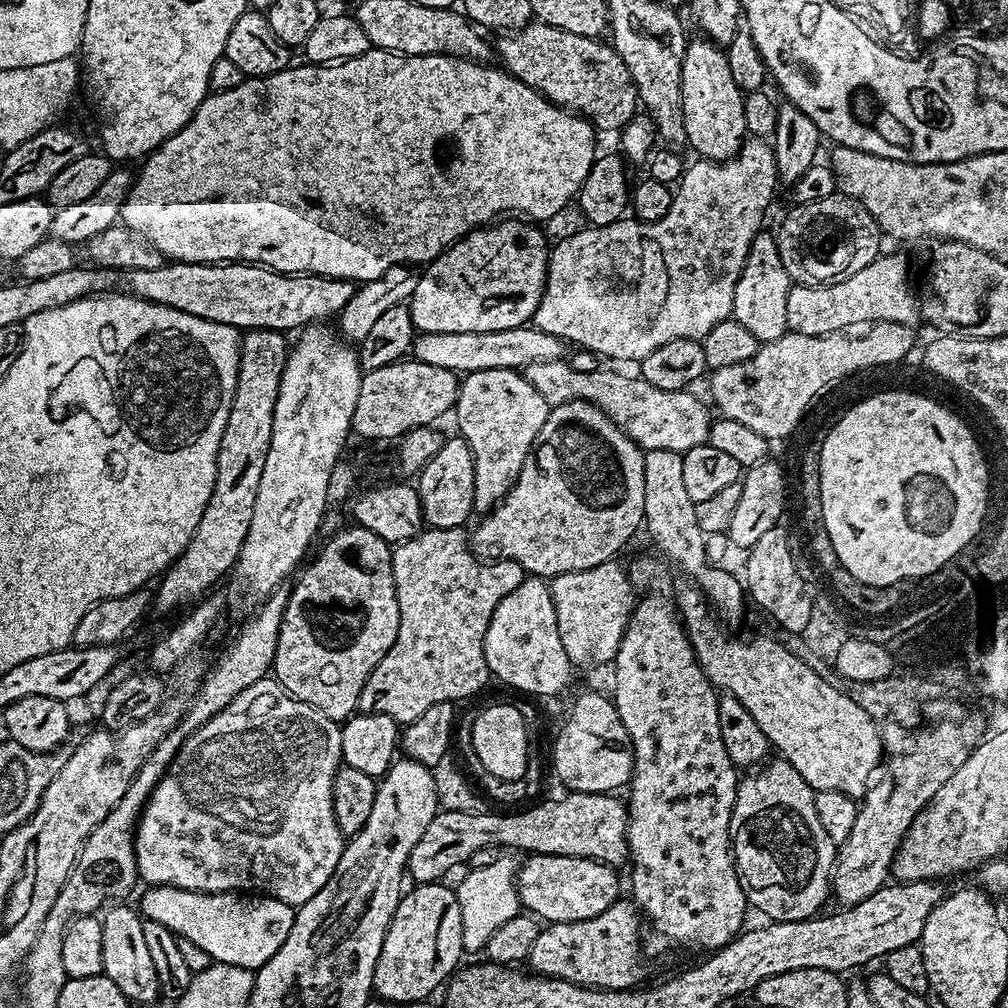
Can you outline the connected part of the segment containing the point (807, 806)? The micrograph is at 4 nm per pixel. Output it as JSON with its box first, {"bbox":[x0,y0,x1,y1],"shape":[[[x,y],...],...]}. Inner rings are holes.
{"bbox":[730,758,838,922],"shape":[[[783,758],[769,759],[759,770],[753,771],[739,781],[736,786],[736,801],[730,818],[732,836],[732,858],[736,862],[736,872],[744,887],[749,905],[756,908],[769,921],[794,922],[811,920],[821,911],[832,892],[832,868],[836,864],[838,846],[826,834],[814,810],[816,792]]]}

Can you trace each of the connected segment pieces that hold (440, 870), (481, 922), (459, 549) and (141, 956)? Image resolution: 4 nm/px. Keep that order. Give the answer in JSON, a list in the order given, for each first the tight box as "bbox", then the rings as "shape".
[{"bbox":[407,792,629,884],"shape":[[[568,792],[561,800],[544,800],[525,812],[508,810],[505,816],[495,810],[482,814],[437,811],[422,838],[418,838],[418,846],[410,850],[407,875],[411,879],[413,876],[416,884],[435,884],[459,864],[467,865],[473,854],[486,846],[537,856],[577,856],[620,866],[629,859],[628,805],[618,797],[606,792]]]},{"bbox":[454,854,521,953],"shape":[[[501,854],[497,860],[490,862],[490,866],[469,867],[468,873],[461,878],[460,885],[455,885],[454,891],[458,898],[458,910],[462,910],[462,942],[465,953],[479,953],[486,946],[486,942],[490,940],[490,934],[494,934],[494,930],[498,930],[498,926],[502,926],[502,922],[510,922],[510,918],[521,915],[520,895],[516,892],[518,860],[515,858],[517,859],[512,854]]]},{"bbox":[356,527,526,726],"shape":[[[425,527],[424,531],[414,538],[410,538],[392,548],[392,573],[394,574],[398,614],[400,615],[398,638],[394,638],[394,646],[390,646],[390,650],[382,658],[382,662],[378,662],[378,666],[370,674],[370,678],[366,678],[356,707],[360,712],[386,714],[390,718],[394,718],[397,725],[403,726],[414,722],[422,714],[426,714],[426,710],[430,710],[430,706],[434,706],[438,702],[461,702],[460,700],[466,699],[467,696],[474,695],[487,680],[490,680],[488,663],[484,657],[484,639],[486,638],[486,630],[490,626],[490,618],[494,614],[498,602],[502,602],[502,598],[506,598],[506,594],[513,592],[525,580],[526,573],[524,568],[518,566],[518,562],[513,560],[490,560],[485,562],[479,556],[475,556],[470,547],[469,533],[464,528],[429,527]]]},{"bbox":[102,902,161,1005],"shape":[[[124,902],[117,903],[109,907],[102,916],[103,975],[109,976],[114,986],[118,986],[118,990],[122,990],[124,997],[133,1005],[152,1004],[161,999],[158,970],[154,970],[150,949],[142,934],[144,920],[141,913],[135,907],[127,908],[126,905]]]}]

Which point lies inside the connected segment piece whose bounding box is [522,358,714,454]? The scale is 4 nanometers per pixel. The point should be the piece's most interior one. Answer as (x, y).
(656, 419)

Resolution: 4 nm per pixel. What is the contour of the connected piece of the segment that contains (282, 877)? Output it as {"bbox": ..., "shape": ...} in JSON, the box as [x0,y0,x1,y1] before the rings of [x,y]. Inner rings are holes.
{"bbox":[136,678,346,906],"shape":[[[265,678],[254,682],[234,702],[227,704],[210,722],[206,722],[196,733],[188,738],[173,758],[172,765],[153,790],[152,797],[144,805],[136,826],[136,875],[145,885],[174,886],[191,892],[243,892],[273,896],[282,902],[299,906],[310,902],[322,886],[334,874],[344,853],[346,837],[340,833],[334,818],[332,787],[336,771],[342,766],[341,725],[326,714],[312,708],[306,702],[296,700],[275,678]]]}

